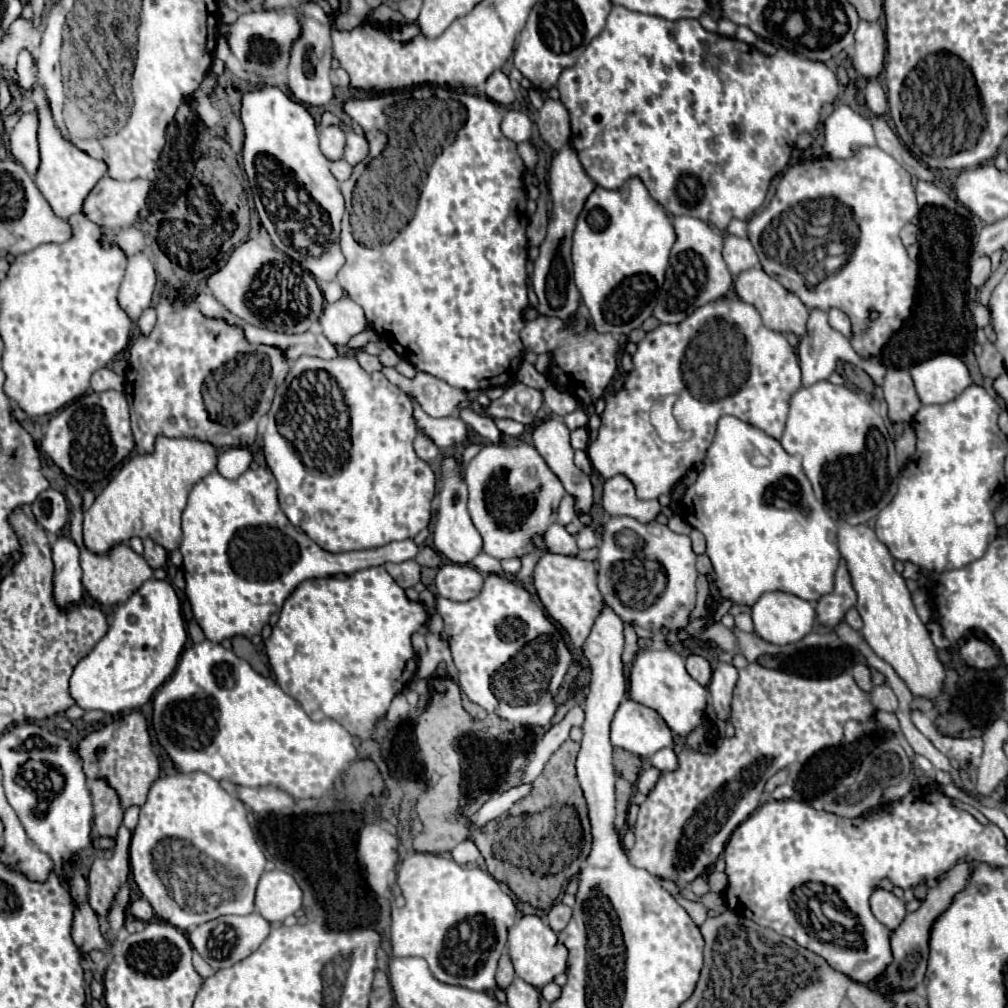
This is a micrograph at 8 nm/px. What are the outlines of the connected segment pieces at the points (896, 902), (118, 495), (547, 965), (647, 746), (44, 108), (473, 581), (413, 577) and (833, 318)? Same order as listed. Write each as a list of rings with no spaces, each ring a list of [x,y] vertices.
[[[876,887],[870,895],[870,909],[874,917],[884,923],[888,929],[898,927],[902,919],[906,917],[906,905],[902,899],[898,899],[892,891],[886,891],[882,887]]]
[[[158,437],[156,449],[152,455],[136,453],[130,459],[124,461],[118,475],[104,487],[104,491],[96,497],[94,505],[84,513],[84,545],[88,551],[96,555],[108,553],[114,545],[128,543],[132,537],[140,539],[152,539],[154,543],[162,545],[166,551],[178,549],[182,541],[180,531],[180,515],[186,507],[186,497],[190,493],[190,487],[198,483],[198,479],[206,477],[218,461],[218,449],[210,443],[202,443],[196,439],[168,439]]]
[[[526,915],[508,929],[508,953],[510,953],[510,961],[514,965],[516,977],[524,979],[526,983],[530,983],[536,989],[542,989],[558,973],[566,971],[566,957],[568,957],[566,947],[558,945],[556,933],[536,915],[534,917]]]
[[[626,699],[614,713],[610,741],[634,755],[652,757],[658,749],[672,747],[672,731],[654,709]]]
[[[36,85],[32,89],[30,101],[38,107],[38,113],[40,113],[40,131],[38,131],[40,167],[34,175],[34,181],[36,181],[36,187],[40,189],[40,193],[50,203],[52,211],[60,219],[68,219],[70,215],[74,215],[82,209],[86,195],[100,181],[100,177],[106,173],[106,163],[92,159],[84,151],[78,151],[72,143],[64,141],[62,135],[58,135],[58,129],[54,127],[54,121],[52,121],[52,115],[50,115],[50,109],[48,109],[48,103],[46,103],[46,97],[44,97],[44,91],[40,85]]]
[[[448,563],[438,569],[434,581],[438,595],[450,601],[468,601],[480,593],[484,575],[470,565]]]
[[[416,561],[386,563],[384,569],[394,577],[400,587],[414,587],[420,581],[420,565]]]
[[[830,309],[828,315],[830,315],[830,325],[836,331],[840,331],[842,335],[850,337],[850,319],[846,319],[846,315],[842,311],[838,311],[838,309]]]

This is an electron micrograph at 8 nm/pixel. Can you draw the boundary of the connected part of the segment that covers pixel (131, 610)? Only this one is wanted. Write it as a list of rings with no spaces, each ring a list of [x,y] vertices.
[[[146,581],[122,607],[116,609],[108,633],[74,667],[70,697],[82,709],[126,713],[140,709],[152,693],[174,673],[186,643],[180,601],[168,581]]]

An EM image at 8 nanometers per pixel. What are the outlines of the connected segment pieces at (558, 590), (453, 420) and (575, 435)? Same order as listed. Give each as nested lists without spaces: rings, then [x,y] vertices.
[[[544,553],[534,567],[532,579],[546,613],[564,627],[574,647],[582,647],[596,617],[604,609],[604,599],[596,587],[596,561],[584,561],[560,553]]]
[[[418,405],[412,413],[418,431],[430,437],[438,449],[448,449],[454,443],[462,443],[468,439],[468,425],[458,417],[430,417]]]
[[[574,429],[572,433],[570,433],[570,441],[572,441],[572,447],[574,449],[582,449],[582,451],[586,451],[586,447],[588,447],[588,429]]]

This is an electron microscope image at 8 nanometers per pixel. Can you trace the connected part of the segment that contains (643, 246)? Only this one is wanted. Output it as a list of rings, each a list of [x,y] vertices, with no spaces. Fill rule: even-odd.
[[[638,177],[628,179],[620,189],[610,191],[600,185],[590,193],[578,215],[574,229],[572,263],[576,275],[576,287],[592,315],[594,329],[598,333],[630,335],[632,329],[640,327],[654,311],[656,291],[664,283],[664,273],[668,267],[670,249],[674,245],[674,227],[666,217],[662,205],[654,201]]]

